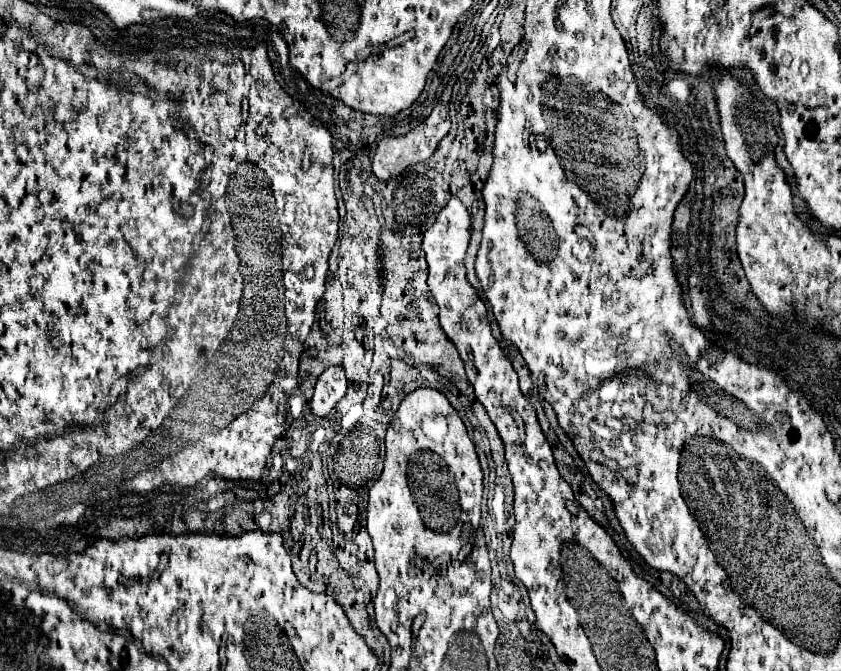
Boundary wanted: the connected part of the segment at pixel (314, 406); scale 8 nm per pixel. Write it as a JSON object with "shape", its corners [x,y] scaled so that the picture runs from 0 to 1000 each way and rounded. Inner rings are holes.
{"shape":[[[391,545],[375,572],[375,587],[370,596],[370,611],[377,623],[386,623],[396,605],[410,590],[413,563],[405,545]]]}

